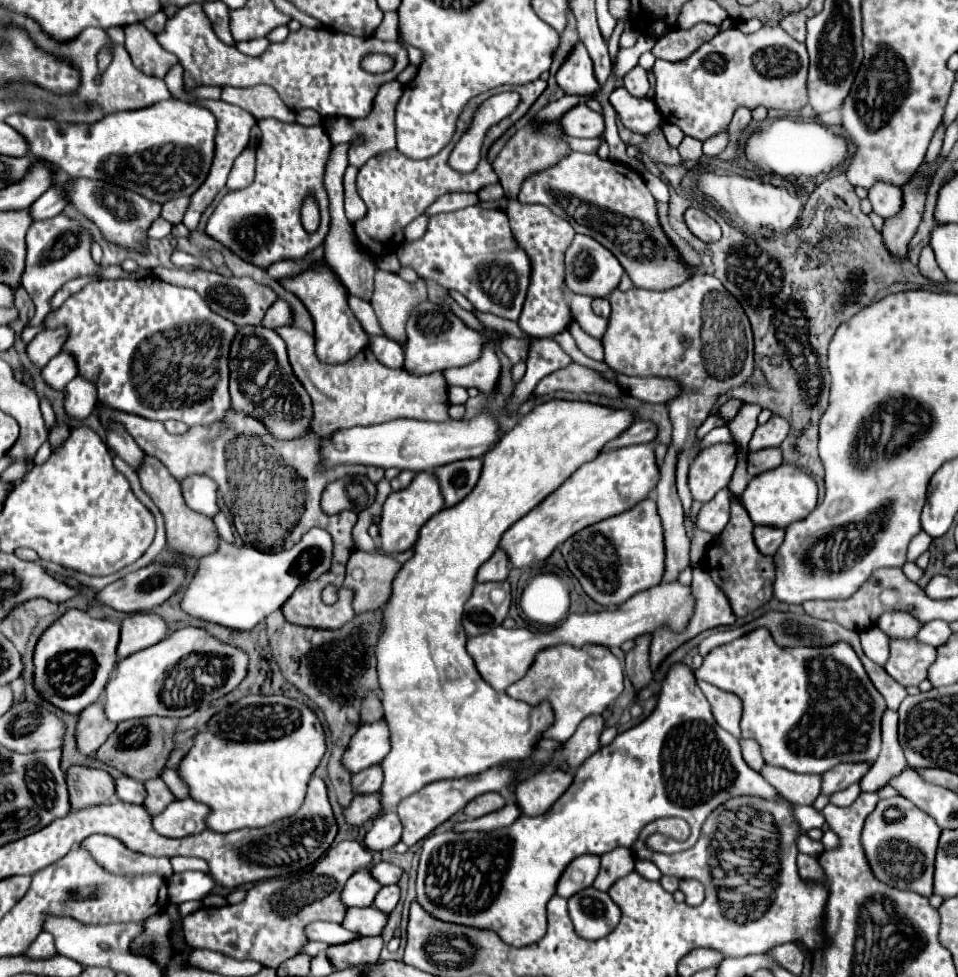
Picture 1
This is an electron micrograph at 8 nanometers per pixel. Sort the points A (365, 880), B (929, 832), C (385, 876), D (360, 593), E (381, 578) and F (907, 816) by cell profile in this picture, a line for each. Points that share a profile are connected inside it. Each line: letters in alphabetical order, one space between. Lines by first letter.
A
B F
C
D E

